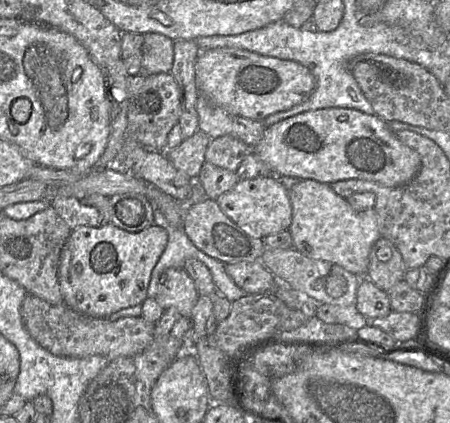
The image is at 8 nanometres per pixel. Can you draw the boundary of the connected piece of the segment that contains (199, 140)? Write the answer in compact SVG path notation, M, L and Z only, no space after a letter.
M199 129L177 148L166 151L165 156L176 169L191 179L197 179L210 142L211 138Z

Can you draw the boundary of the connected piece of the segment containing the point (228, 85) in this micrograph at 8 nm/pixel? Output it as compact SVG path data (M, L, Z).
M235 48L201 51L195 65L195 81L198 94L203 94L213 104L231 114L258 121L263 121L274 113L288 110L304 102L315 89L315 79L312 73L302 64Z

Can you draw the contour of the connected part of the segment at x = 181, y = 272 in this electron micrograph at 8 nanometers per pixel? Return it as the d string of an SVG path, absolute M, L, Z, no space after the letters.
M172 267L162 272L155 299L164 310L174 308L191 318L198 297L195 283L184 268Z

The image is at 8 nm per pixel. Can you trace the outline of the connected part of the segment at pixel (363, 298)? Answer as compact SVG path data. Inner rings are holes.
M367 277L360 279L356 292L356 309L368 320L385 317L392 311L387 292L379 289Z

